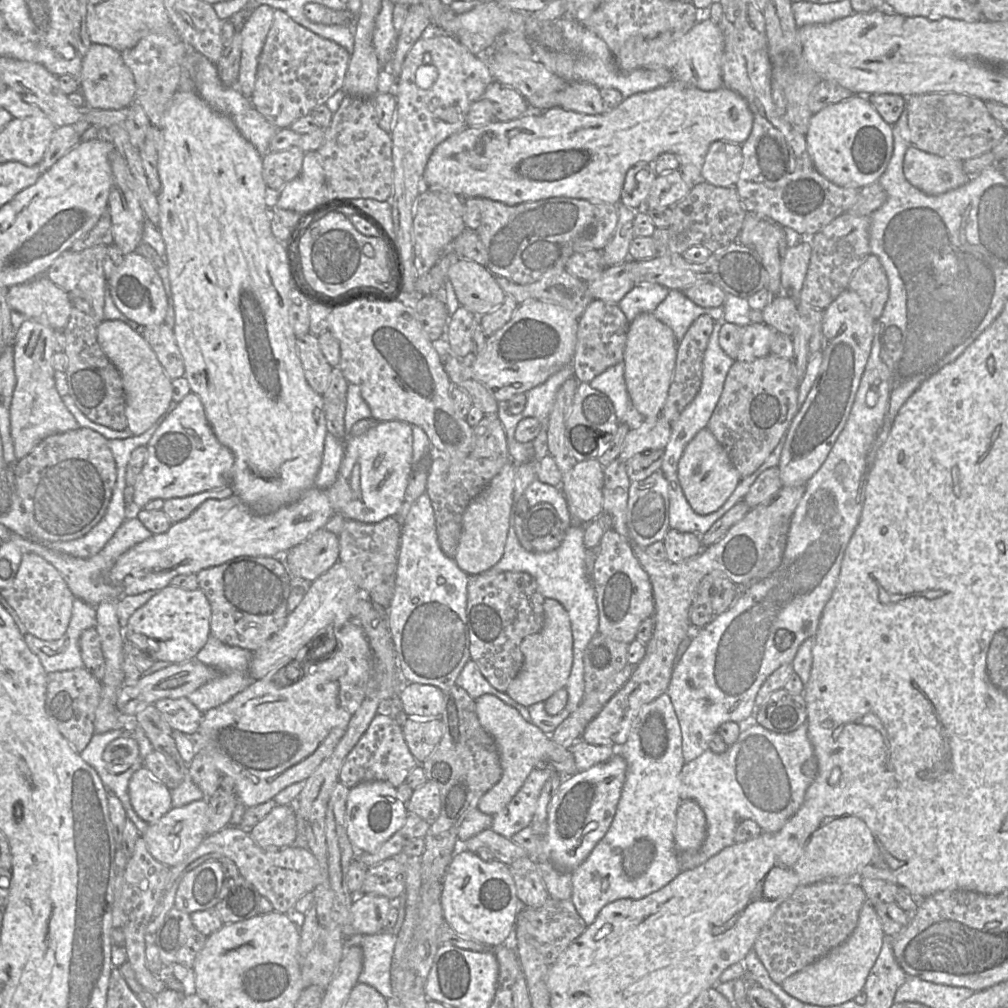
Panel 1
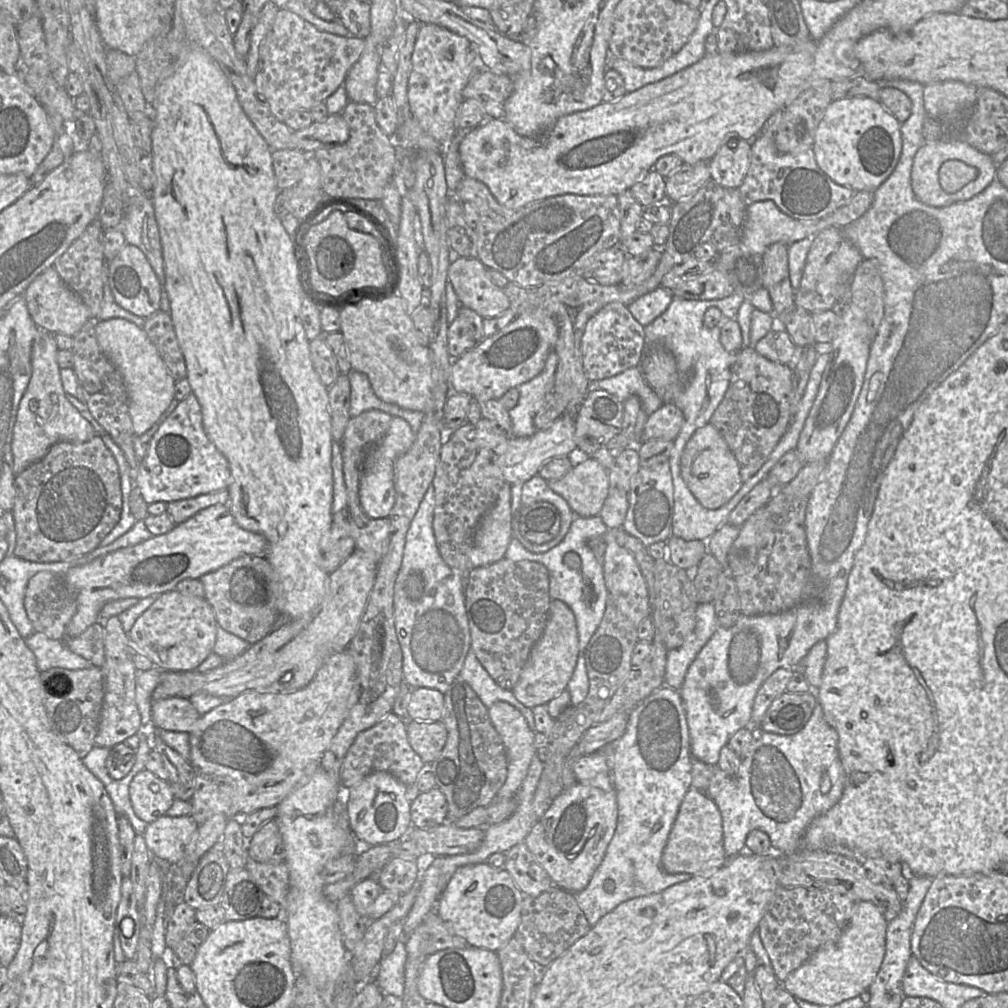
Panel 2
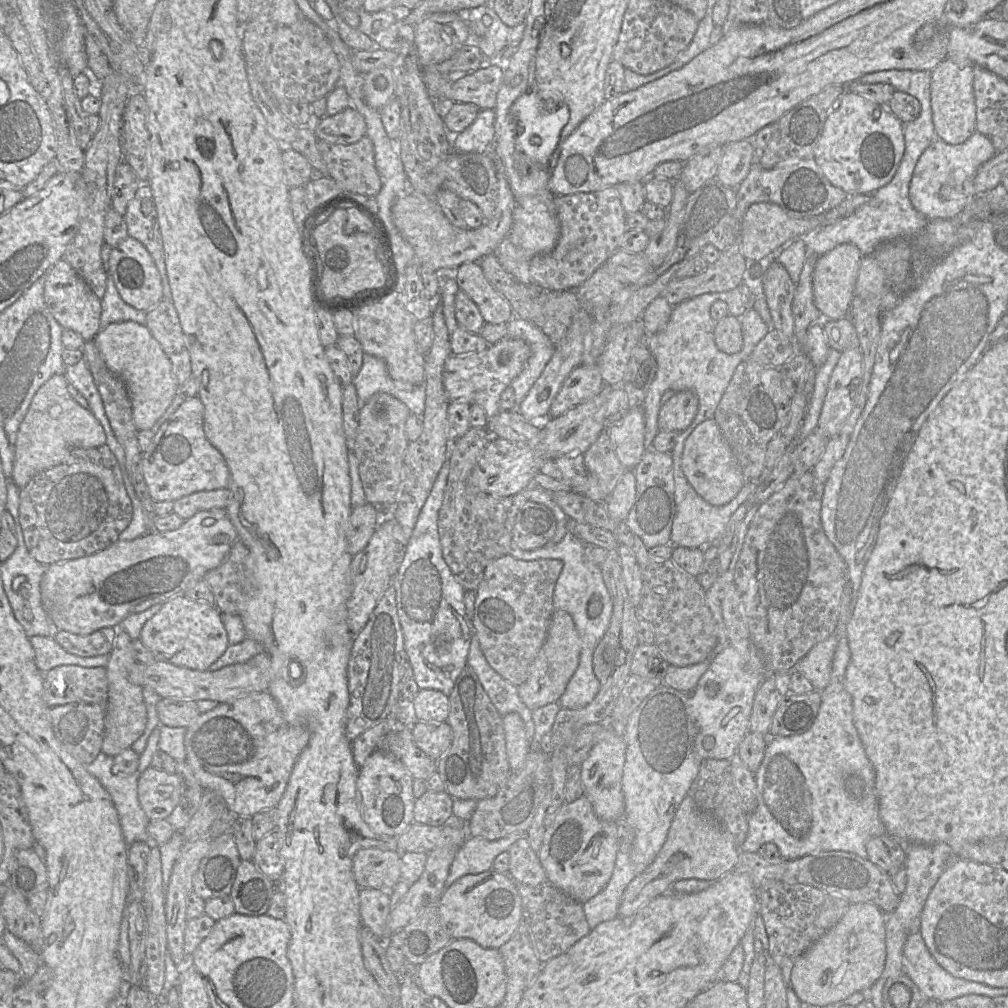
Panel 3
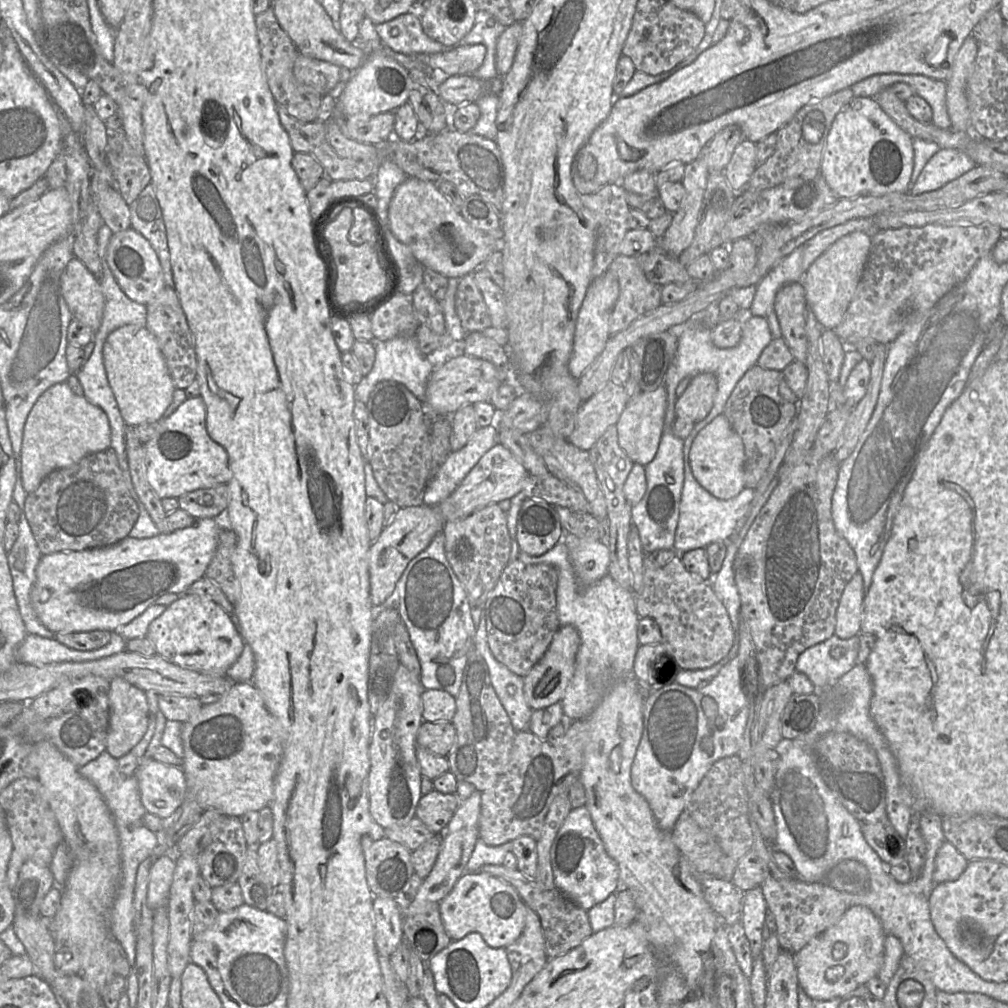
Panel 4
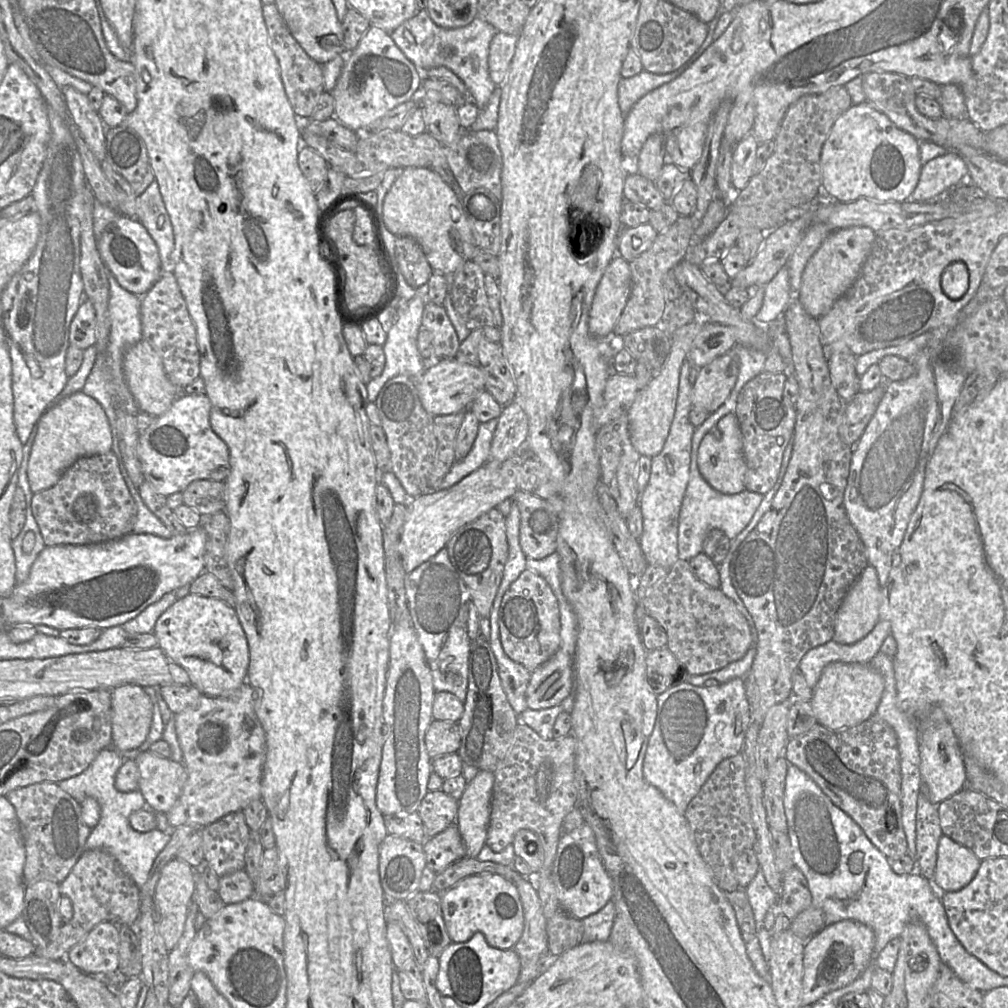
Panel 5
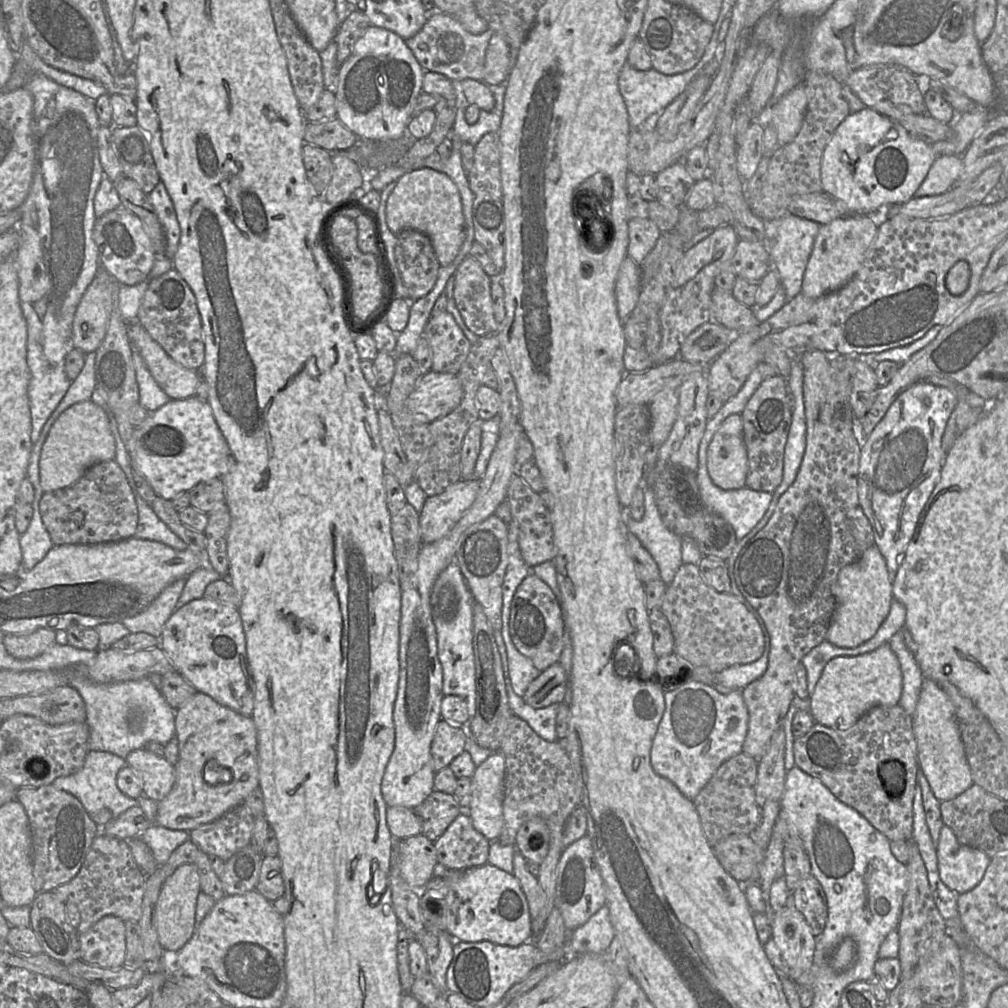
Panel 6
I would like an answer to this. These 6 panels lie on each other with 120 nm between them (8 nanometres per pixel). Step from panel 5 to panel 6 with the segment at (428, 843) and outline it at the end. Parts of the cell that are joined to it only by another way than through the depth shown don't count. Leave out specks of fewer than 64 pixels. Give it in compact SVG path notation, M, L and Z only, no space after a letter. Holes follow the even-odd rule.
M462 811L445 832L434 841L438 863L449 870L465 870L487 863L490 841L477 831L467 812Z

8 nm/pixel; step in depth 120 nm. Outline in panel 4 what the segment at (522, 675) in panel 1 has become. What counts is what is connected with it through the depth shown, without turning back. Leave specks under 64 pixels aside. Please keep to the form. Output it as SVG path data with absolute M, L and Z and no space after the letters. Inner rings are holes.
M572 625L560 626L552 642L539 660L524 678L524 696L532 710L547 708L561 702L575 671L576 655L581 645L578 630Z

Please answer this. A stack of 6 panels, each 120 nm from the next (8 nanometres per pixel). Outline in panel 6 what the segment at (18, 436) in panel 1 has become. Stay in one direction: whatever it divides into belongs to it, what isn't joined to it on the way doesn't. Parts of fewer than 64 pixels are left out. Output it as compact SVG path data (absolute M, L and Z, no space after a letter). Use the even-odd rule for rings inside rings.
M92 400L64 410L52 425L39 458L39 479L44 492L76 483L95 464L115 460L116 442L106 412Z

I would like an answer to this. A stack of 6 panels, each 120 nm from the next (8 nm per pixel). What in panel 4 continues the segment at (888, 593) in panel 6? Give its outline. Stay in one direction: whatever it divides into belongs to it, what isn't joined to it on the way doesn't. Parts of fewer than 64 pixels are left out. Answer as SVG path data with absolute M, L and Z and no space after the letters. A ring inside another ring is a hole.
M857 572L845 586L836 611L834 633L839 638L849 639L861 634L864 598L863 577Z

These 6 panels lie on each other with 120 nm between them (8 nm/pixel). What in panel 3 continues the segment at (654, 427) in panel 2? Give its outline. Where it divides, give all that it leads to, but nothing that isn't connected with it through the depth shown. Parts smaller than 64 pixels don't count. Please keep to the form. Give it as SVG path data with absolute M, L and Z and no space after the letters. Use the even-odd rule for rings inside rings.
M691 390L677 392L659 411L660 431L685 430L693 422L698 407L699 399L695 392Z

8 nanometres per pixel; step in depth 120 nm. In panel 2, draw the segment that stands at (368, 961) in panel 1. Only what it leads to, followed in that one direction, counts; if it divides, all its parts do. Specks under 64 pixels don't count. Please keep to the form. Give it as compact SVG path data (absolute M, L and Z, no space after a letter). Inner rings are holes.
M403 938L396 943L393 951L382 957L378 963L373 981L384 993L402 998L406 958L405 938Z

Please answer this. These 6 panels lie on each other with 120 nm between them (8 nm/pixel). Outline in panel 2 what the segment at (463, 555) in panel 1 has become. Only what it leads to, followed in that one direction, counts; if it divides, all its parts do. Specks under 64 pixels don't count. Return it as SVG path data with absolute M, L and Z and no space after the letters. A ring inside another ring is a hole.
M505 483L494 506L481 520L475 535L469 559L472 567L487 566L505 558L514 537L512 530L511 487Z

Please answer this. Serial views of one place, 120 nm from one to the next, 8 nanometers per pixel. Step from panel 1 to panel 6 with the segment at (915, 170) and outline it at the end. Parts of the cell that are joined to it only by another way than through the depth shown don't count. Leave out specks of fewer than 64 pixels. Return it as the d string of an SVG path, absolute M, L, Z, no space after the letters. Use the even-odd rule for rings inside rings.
M938 156L914 197L945 193L958 182L963 165L963 156Z

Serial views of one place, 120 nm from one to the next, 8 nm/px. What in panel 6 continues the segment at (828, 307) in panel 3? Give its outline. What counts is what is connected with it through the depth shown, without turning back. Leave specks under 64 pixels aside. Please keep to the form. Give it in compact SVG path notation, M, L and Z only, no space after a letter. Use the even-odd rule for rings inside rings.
M848 215L821 225L805 269L801 294L817 299L847 284L863 264L878 225L874 215Z

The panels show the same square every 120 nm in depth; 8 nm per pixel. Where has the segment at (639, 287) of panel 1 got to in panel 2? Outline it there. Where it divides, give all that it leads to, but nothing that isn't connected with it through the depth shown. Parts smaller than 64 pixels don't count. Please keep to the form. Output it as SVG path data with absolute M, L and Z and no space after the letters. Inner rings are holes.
M660 286L635 299L627 308L633 317L645 327L667 310L672 298L671 291Z

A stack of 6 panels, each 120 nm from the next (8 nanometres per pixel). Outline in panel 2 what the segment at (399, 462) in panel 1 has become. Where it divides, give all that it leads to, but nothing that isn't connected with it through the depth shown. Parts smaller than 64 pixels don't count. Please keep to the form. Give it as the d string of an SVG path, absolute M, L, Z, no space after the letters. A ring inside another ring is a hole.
M393 417L382 440L366 455L360 476L359 500L364 513L370 518L387 518L396 499L394 485L394 464L406 453L415 441L411 426L401 417ZM215 504L207 507L185 522L175 525L168 533L152 536L139 544L113 551L87 564L69 569L63 577L75 597L76 612L67 626L66 637L76 637L100 621L100 612L110 601L161 595L176 589L177 584L184 579L200 579L203 575L214 572L239 557L265 555L267 547L268 543L263 535L244 530L236 523L228 505Z

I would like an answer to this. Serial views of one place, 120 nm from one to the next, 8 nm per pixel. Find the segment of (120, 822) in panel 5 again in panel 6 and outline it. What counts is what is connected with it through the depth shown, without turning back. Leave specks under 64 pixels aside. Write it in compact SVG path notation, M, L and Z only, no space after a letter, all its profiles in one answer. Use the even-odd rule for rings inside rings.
M89 751L83 767L78 772L57 778L52 786L76 797L89 815L98 813L102 809L108 809L116 818L129 808L138 805L138 799L124 795L117 786L117 775L126 765L125 759L114 754L103 751ZM156 824L138 836L152 851L158 866L163 866L176 848L189 840L189 832L170 830Z

